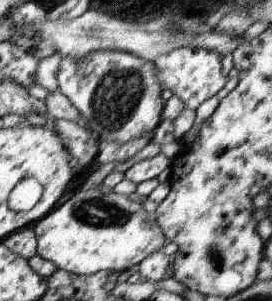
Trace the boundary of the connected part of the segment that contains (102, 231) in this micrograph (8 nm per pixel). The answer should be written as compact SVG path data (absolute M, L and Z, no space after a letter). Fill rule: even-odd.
M98 189L73 193L43 215L32 228L36 236L35 253L50 260L58 270L79 276L100 270L116 275L162 249L166 241L154 213L147 213L142 203L130 201L124 194L102 194Z

